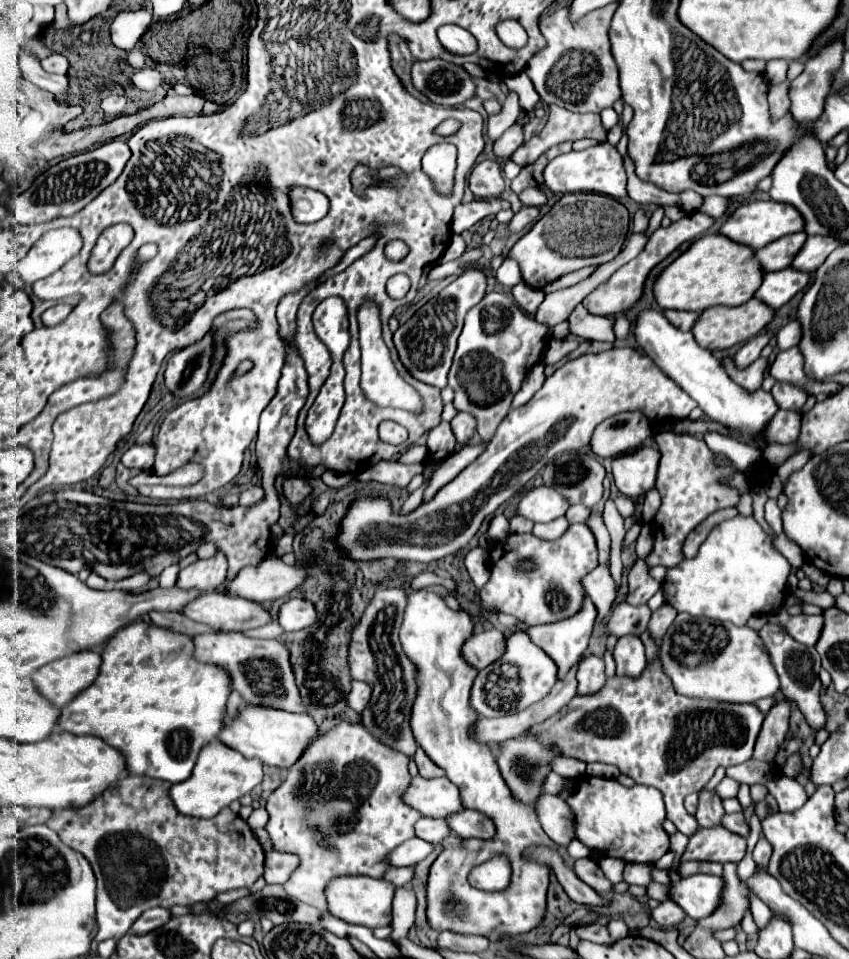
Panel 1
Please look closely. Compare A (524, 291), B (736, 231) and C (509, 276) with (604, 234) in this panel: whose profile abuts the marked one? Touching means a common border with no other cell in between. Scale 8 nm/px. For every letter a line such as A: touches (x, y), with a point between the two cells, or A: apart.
A: touches (532, 286)
B: apart
C: touches (518, 266)

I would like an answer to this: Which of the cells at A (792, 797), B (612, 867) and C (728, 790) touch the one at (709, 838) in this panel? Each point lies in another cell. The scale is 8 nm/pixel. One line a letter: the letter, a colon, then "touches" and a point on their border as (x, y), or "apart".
A: apart
B: apart
C: apart

